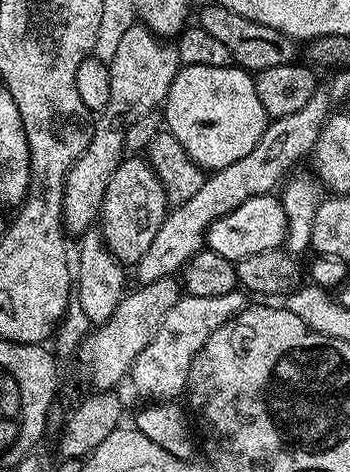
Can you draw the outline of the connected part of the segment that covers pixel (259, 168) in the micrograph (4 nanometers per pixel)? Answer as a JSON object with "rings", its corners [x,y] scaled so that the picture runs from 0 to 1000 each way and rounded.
{"rings":[[[911,191],[880,216],[880,225],[846,233],[846,242],[823,242],[797,254],[774,252],[743,301],[720,309],[720,326],[697,326],[697,335],[686,335],[686,343],[663,343],[663,352],[603,362],[583,394],[571,394],[569,407],[554,417],[537,419],[537,428],[526,428],[511,441],[486,441],[477,447],[457,487],[446,487],[446,504],[434,504],[434,521],[423,521],[411,547],[394,551],[391,600],[409,604],[446,597],[471,585],[497,585],[529,566],[534,553],[580,532],[589,489],[600,483],[603,470],[674,445],[674,436],[709,428],[709,419],[780,409],[820,379],[817,362],[860,331],[877,333],[894,320],[903,292],[946,237],[940,201]]]}

